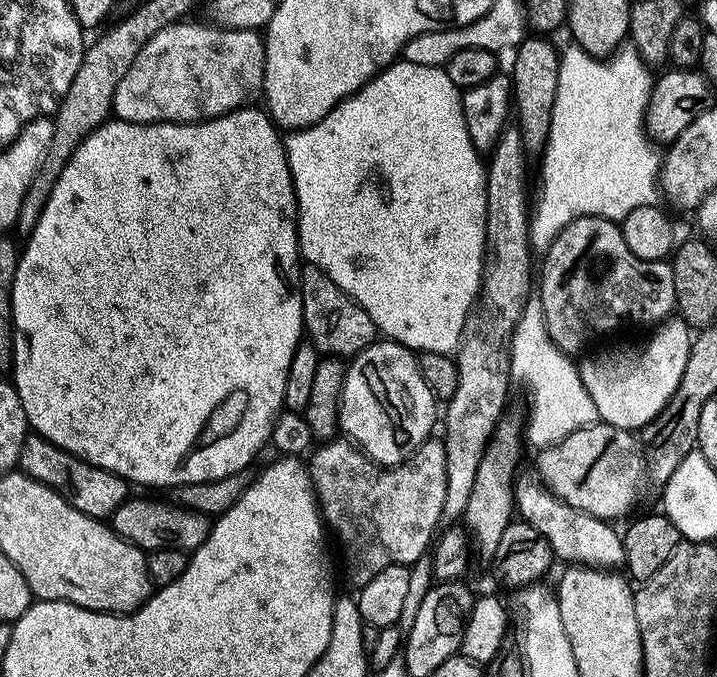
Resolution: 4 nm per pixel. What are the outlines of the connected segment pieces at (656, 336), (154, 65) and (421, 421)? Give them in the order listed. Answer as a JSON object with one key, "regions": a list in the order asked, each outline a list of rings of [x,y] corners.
{"regions":[[[[669,318],[652,334],[645,344],[640,344],[637,348],[612,348],[609,352],[600,352],[597,356],[590,357],[589,360],[579,361],[582,386],[593,399],[603,423],[621,430],[647,429],[676,393],[676,387],[690,358],[693,333],[684,320]]],[[[183,20],[174,24],[169,24],[160,32],[154,34],[150,38],[150,42],[146,42],[146,46],[142,46],[142,50],[138,50],[138,58],[134,58],[134,62],[130,66],[130,70],[126,70],[126,74],[122,74],[122,82],[118,82],[118,88],[114,90],[114,96],[110,105],[111,115],[118,120],[125,120],[131,124],[201,124],[203,120],[213,120],[219,116],[225,116],[227,112],[247,105],[252,95],[259,93],[264,86],[264,42],[259,31],[253,29],[235,29],[235,28],[219,28],[206,22],[204,24],[190,24],[190,21]]],[[[387,338],[377,339],[377,344],[369,343],[361,347],[351,357],[344,374],[344,389],[340,392],[340,427],[349,441],[355,442],[368,459],[381,466],[395,466],[404,463],[414,455],[418,446],[433,435],[432,427],[438,424],[438,401],[426,378],[420,372],[413,349],[397,344]]]]}

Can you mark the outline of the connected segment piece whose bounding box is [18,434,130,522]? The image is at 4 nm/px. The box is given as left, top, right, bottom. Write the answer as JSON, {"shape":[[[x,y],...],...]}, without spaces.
{"shape":[[[35,434],[24,437],[20,447],[18,468],[25,476],[42,482],[48,488],[53,488],[72,507],[77,508],[82,514],[91,516],[93,520],[102,522],[111,518],[114,510],[118,510],[118,506],[122,506],[130,496],[128,481],[118,474],[87,464],[84,460],[79,460],[77,456],[70,455],[66,450],[54,446],[44,437]]]}

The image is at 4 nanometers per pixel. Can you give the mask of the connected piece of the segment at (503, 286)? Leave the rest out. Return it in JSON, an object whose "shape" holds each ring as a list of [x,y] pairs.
{"shape":[[[509,126],[498,138],[486,164],[486,251],[484,254],[484,279],[480,282],[480,294],[472,311],[468,313],[462,326],[460,345],[456,347],[454,361],[457,370],[457,388],[453,396],[446,401],[442,412],[442,439],[446,450],[446,498],[444,516],[463,517],[470,502],[470,490],[474,490],[474,478],[488,441],[492,439],[497,424],[505,415],[504,403],[508,400],[510,385],[510,341],[516,324],[534,292],[534,264],[530,255],[530,202],[524,198],[524,160],[526,153],[522,146],[520,129]]]}

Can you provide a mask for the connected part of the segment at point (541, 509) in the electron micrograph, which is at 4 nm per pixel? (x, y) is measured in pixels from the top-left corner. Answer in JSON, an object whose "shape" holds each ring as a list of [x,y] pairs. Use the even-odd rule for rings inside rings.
{"shape":[[[537,479],[520,480],[514,484],[514,508],[523,523],[534,526],[550,542],[553,553],[564,562],[576,566],[587,566],[601,570],[616,570],[624,563],[624,541],[619,531],[615,532],[604,520],[591,516],[588,511],[581,510],[560,500],[549,492]],[[588,544],[600,544],[597,548],[588,548]]]}

